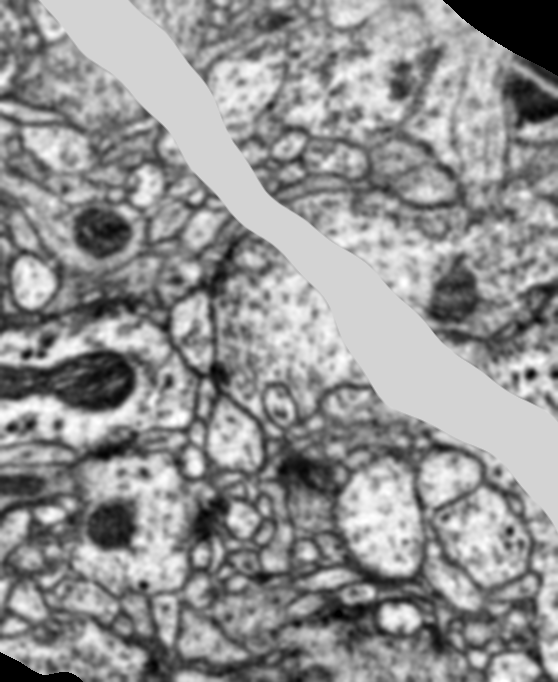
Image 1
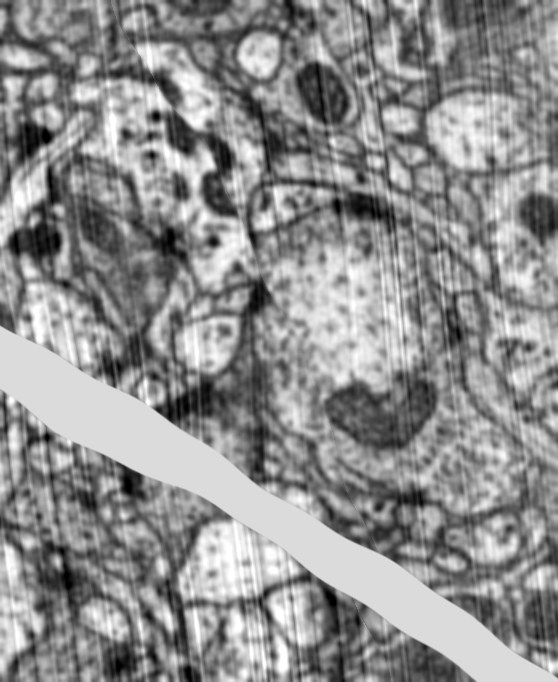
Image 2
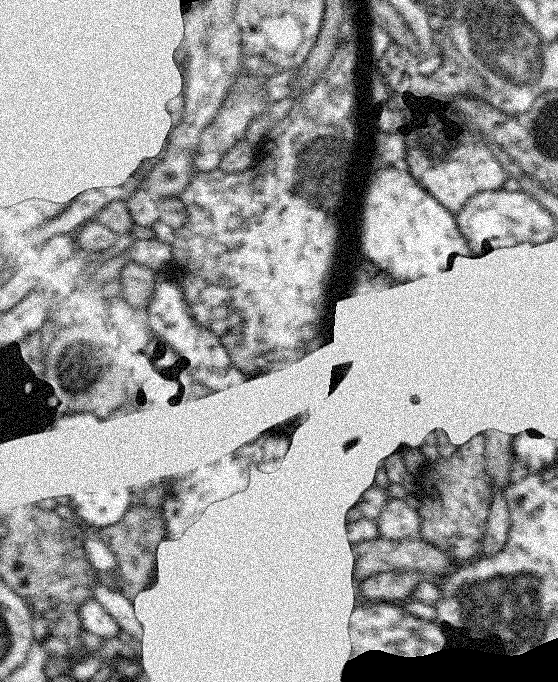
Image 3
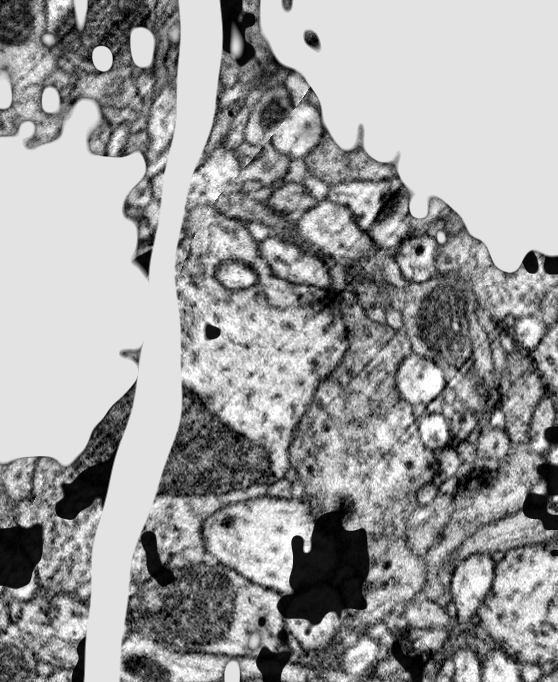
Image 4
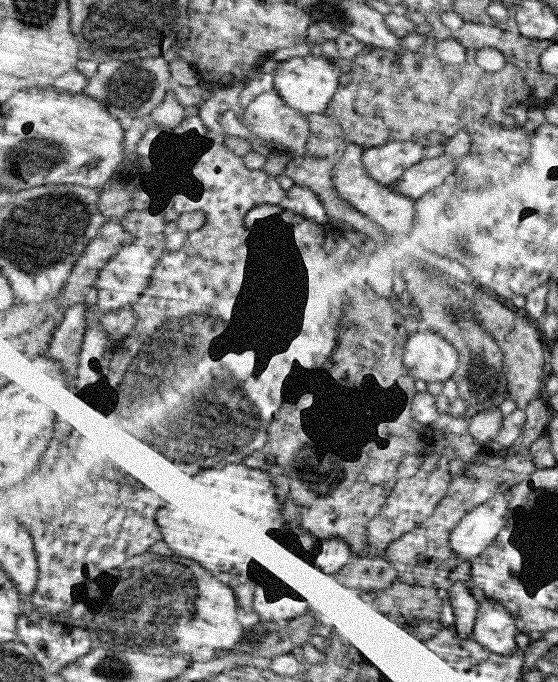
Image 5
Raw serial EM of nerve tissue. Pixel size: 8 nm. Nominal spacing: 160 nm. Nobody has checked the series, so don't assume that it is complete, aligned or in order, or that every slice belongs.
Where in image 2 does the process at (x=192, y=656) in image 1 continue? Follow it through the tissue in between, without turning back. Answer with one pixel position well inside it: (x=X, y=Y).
(x=4, y=467)

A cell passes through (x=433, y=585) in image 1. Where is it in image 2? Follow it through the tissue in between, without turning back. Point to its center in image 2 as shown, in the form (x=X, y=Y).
(x=200, y=622)

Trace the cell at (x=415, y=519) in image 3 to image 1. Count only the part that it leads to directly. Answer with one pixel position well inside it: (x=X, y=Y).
(x=197, y=594)

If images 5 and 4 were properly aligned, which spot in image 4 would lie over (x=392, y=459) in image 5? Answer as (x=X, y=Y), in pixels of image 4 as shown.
(x=403, y=488)

